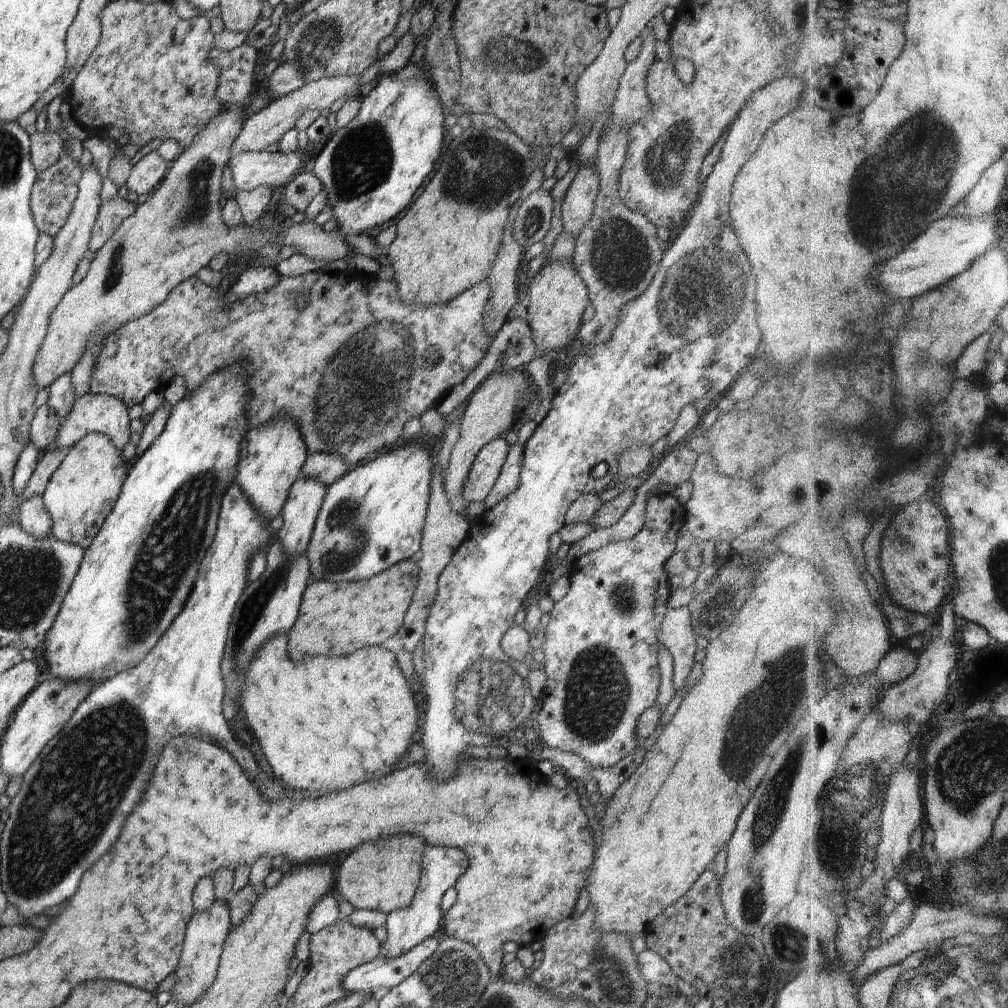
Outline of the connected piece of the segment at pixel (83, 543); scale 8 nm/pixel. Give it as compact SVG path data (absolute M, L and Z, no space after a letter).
M88 433L71 446L42 494L44 508L52 519L51 535L55 539L84 550L92 544L120 496L128 474L126 463L122 451L105 434Z

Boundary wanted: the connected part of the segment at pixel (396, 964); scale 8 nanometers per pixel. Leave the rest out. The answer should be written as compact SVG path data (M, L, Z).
M437 935L428 937L410 952L395 959L378 958L347 972L341 983L350 993L370 993L378 988L398 986L405 978L414 974L418 967L428 960L438 948Z

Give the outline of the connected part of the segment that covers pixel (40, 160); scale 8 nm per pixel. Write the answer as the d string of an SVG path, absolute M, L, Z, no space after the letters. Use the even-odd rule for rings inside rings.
M50 130L38 131L29 137L31 161L37 173L50 168L64 154L64 141Z

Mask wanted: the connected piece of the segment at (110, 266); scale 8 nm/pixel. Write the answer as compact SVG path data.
M248 95L244 104L234 103L229 108L222 109L198 131L192 142L181 151L176 160L170 163L163 179L152 190L146 202L138 204L137 209L116 229L114 236L97 250L86 276L76 286L70 287L62 297L51 314L48 332L35 358L33 373L37 382L37 392L49 386L64 373L71 372L74 364L80 360L86 341L92 333L98 331L105 338L108 333L115 331L129 320L144 316L154 307L162 304L174 287L183 280L194 277L200 268L204 268L214 258L215 254L248 253L274 241L294 246L298 253L312 260L337 261L352 252L345 238L338 233L338 229L326 232L312 221L292 224L290 228L283 228L280 225L274 229L262 229L258 224L242 224L230 228L223 223L221 219L223 168L231 158L232 143L239 135L244 120L250 114L247 106L251 102L251 97L252 95Z

